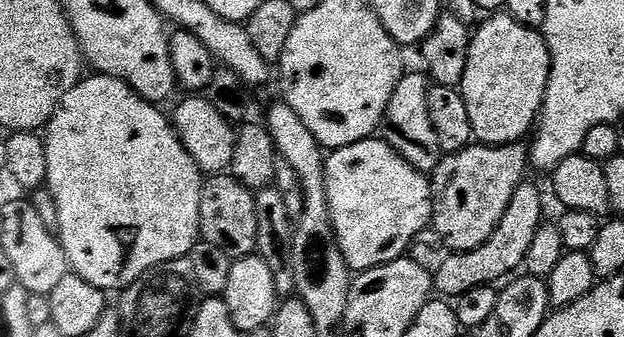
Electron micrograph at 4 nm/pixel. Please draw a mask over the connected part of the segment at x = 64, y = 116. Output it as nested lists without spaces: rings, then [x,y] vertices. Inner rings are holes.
[[[100,74],[86,75],[78,80],[77,85],[59,102],[57,113],[49,119],[47,131],[44,133],[45,149],[47,150],[47,178],[45,184],[50,194],[54,196],[55,206],[58,207],[58,232],[63,250],[69,259],[72,275],[91,282],[91,286],[101,289],[106,294],[120,293],[131,287],[147,270],[159,266],[168,260],[179,260],[188,257],[191,249],[199,242],[201,223],[199,222],[199,202],[201,201],[201,185],[203,173],[201,167],[187,154],[183,142],[177,136],[177,129],[168,115],[161,113],[162,109],[145,100],[135,92],[130,84],[125,84],[114,76]]]

